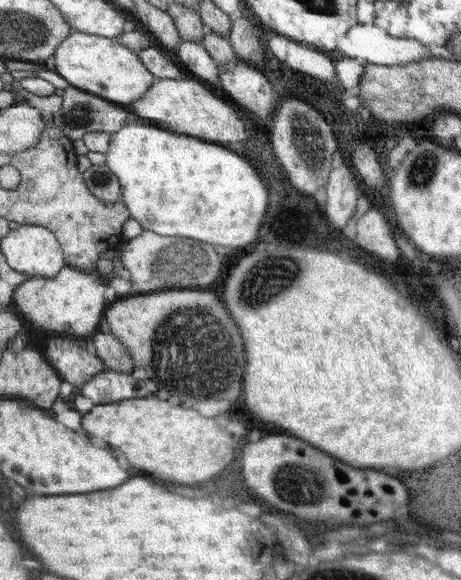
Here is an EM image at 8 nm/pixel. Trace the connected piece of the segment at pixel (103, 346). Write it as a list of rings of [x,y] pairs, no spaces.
[[[100,331],[92,337],[92,343],[96,349],[96,356],[103,361],[106,370],[132,373],[133,359],[130,357],[127,345],[117,337]]]

